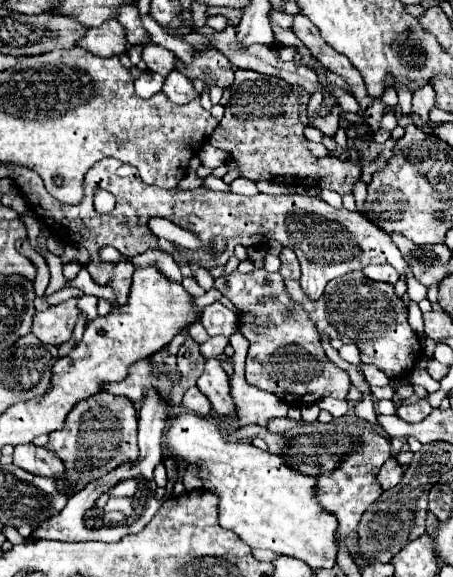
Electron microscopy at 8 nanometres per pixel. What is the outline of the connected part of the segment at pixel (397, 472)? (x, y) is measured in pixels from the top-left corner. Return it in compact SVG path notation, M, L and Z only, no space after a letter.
M394 458L386 460L386 462L382 464L380 472L378 472L378 482L380 482L380 486L382 486L384 490L388 490L388 488L394 488L400 480L402 480L402 466L400 466Z

